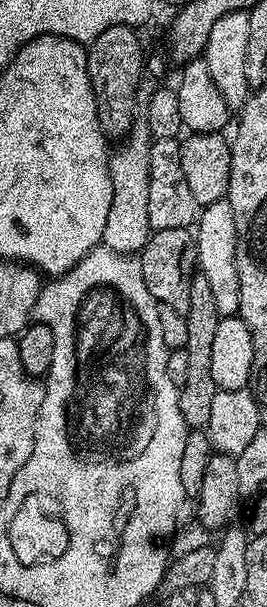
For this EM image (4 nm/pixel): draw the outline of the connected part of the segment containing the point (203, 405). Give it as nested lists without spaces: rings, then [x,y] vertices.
[[[193,275],[190,284],[190,310],[184,313],[186,318],[186,359],[188,373],[186,382],[179,385],[180,397],[178,398],[178,410],[182,410],[182,418],[187,422],[189,429],[207,429],[210,422],[210,402],[214,402],[214,394],[218,390],[214,382],[214,374],[210,374],[212,365],[212,344],[214,334],[221,322],[221,315],[214,306],[214,297],[210,291],[210,285],[202,275]]]

